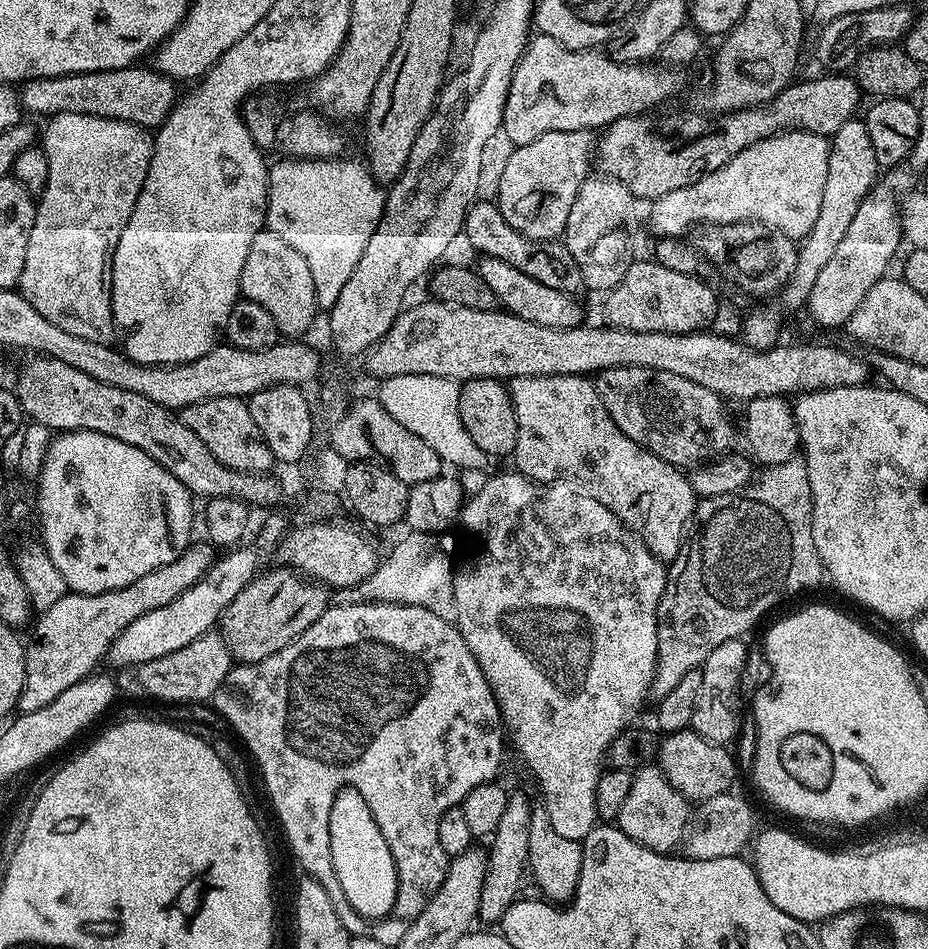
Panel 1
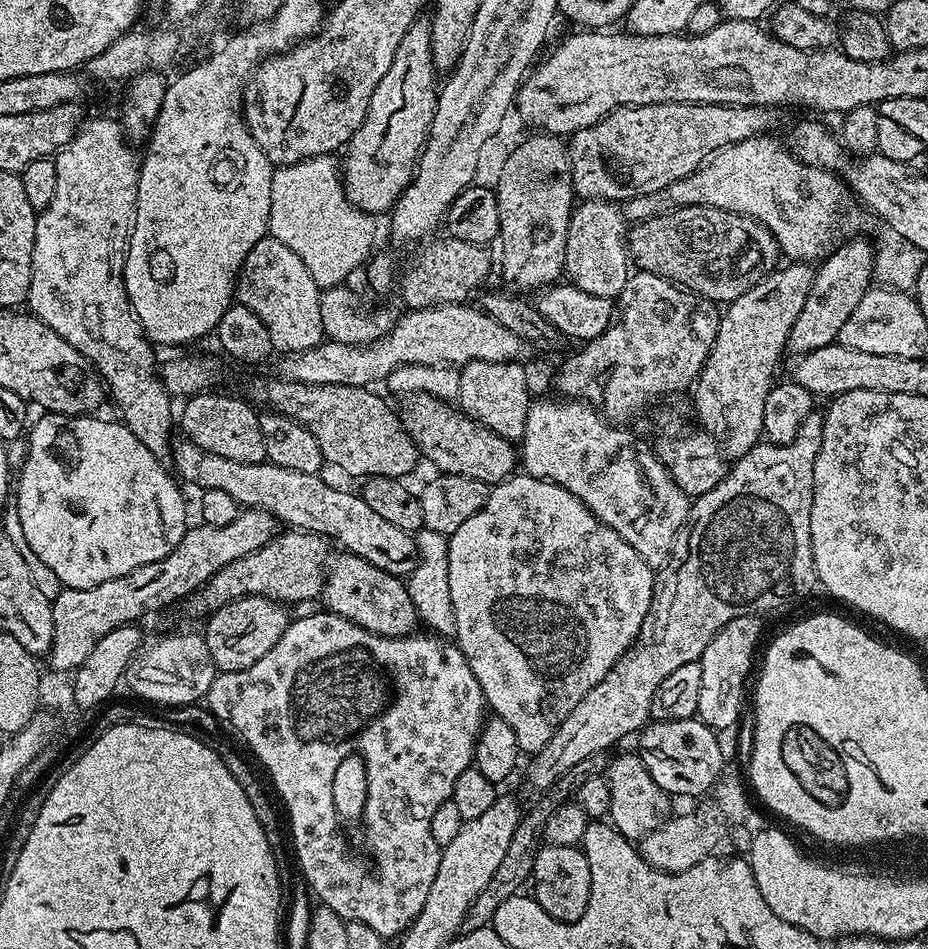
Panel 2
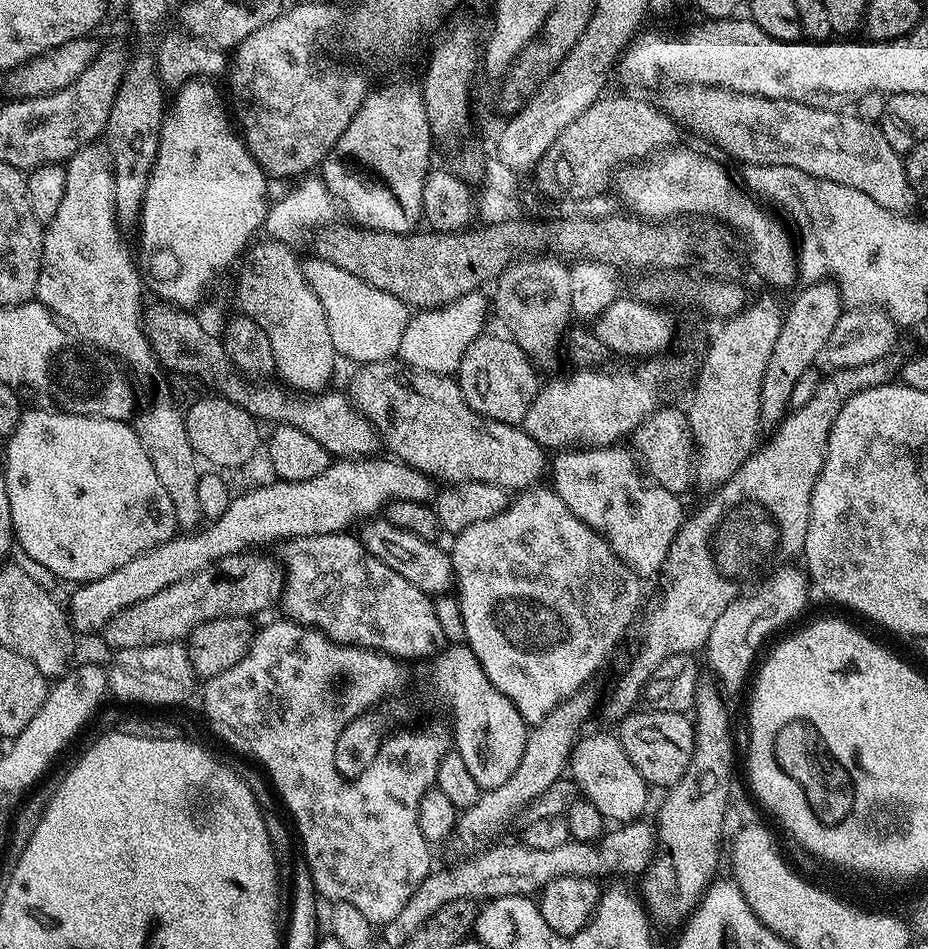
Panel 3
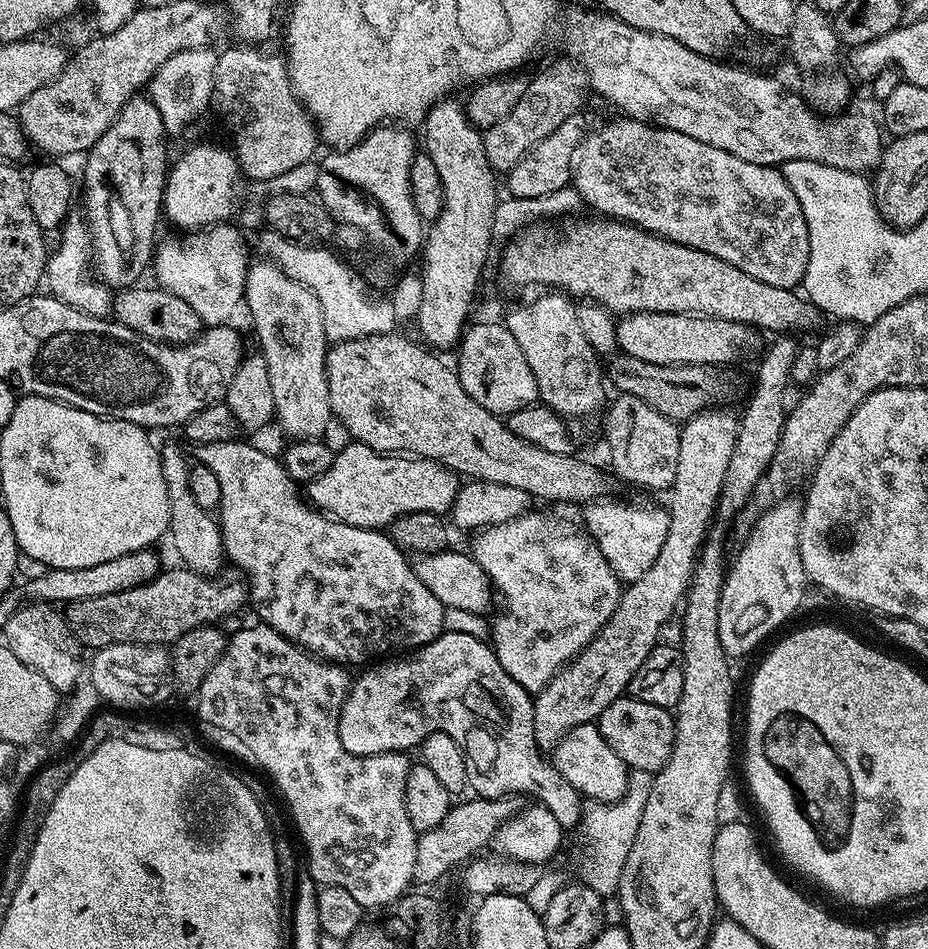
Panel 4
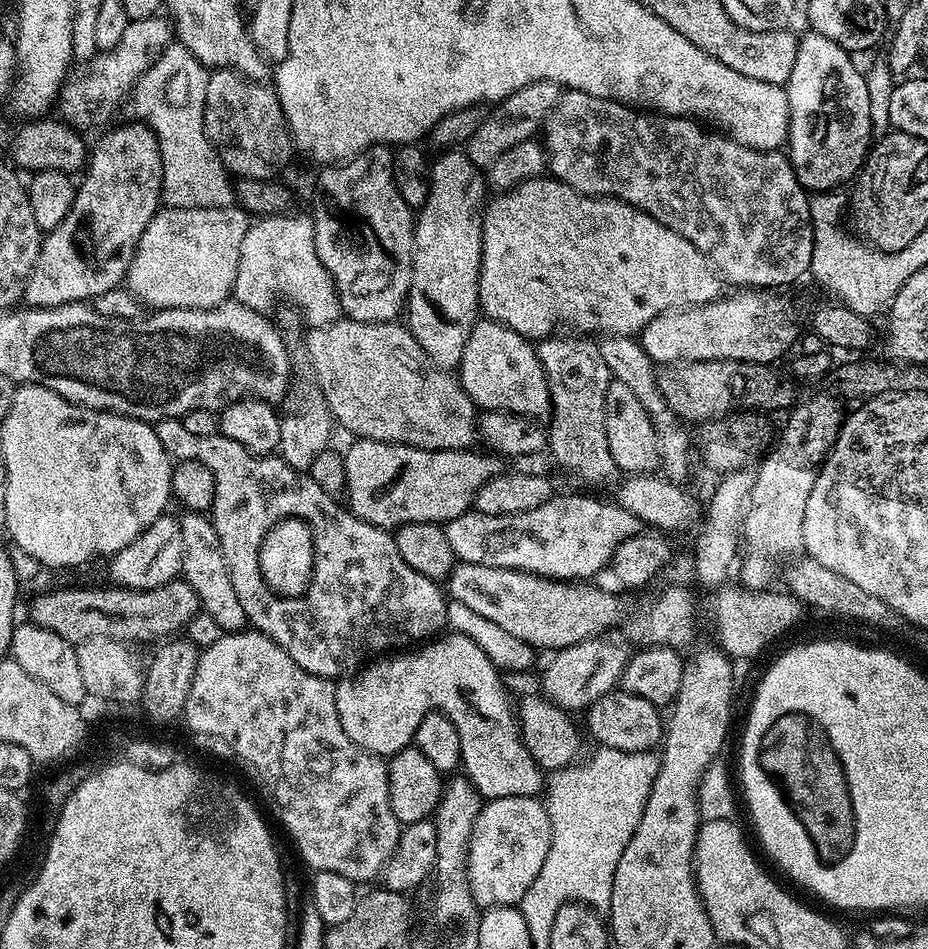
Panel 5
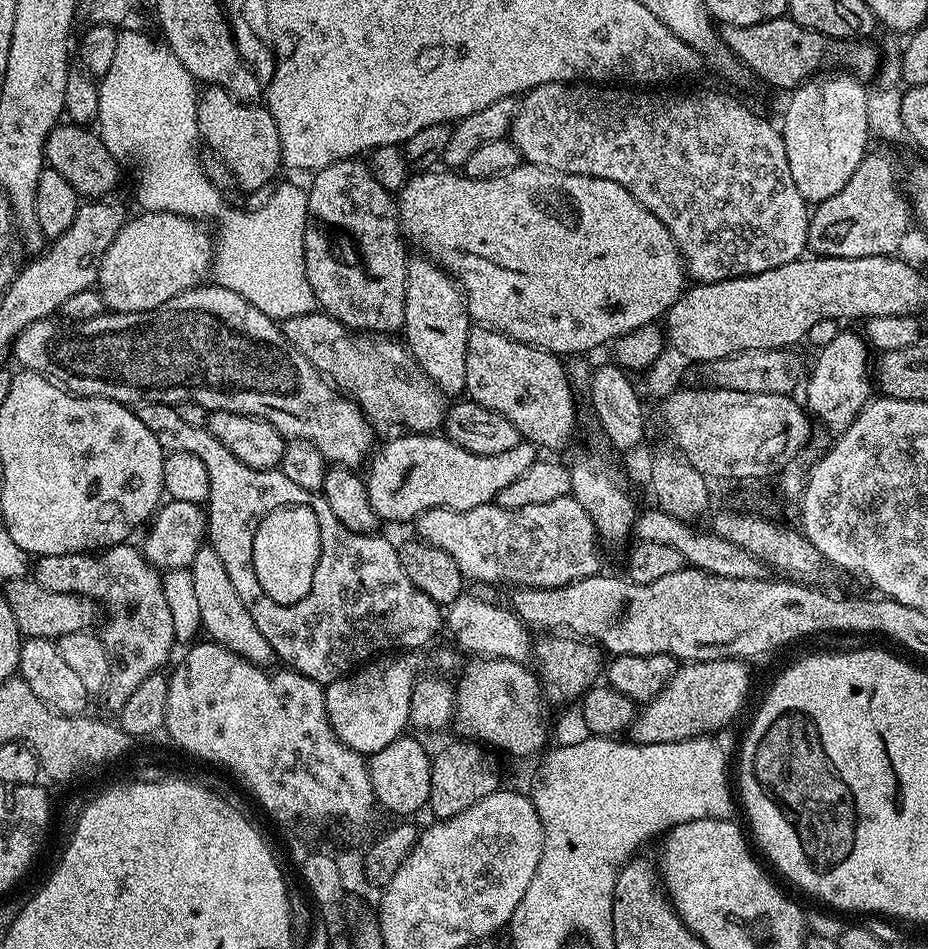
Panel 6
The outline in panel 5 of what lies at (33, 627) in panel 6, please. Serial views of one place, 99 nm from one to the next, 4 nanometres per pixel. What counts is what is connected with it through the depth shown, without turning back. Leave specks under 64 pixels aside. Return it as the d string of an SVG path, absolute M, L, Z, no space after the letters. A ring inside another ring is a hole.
M183 578L171 580L157 588L122 588L107 586L108 588L58 588L54 592L44 592L32 600L28 608L27 619L33 624L42 626L46 630L54 630L60 638L66 638L72 644L81 644L90 638L110 638L111 640L156 640L175 637L192 619L201 615L202 609L198 594Z

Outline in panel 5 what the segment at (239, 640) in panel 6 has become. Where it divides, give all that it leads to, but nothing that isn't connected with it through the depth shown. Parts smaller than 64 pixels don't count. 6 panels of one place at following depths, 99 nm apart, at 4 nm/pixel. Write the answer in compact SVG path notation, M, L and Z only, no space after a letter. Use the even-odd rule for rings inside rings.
M185 511L183 515L179 517L182 530L182 566L179 575L192 587L194 594L198 594L203 615L208 615L220 627L221 633L239 632L245 627L246 613L242 610L242 602L238 602L238 594L234 594L234 582L230 582L230 570L226 570L226 558L222 554L222 542L218 542L218 530L214 530L211 519L205 513Z

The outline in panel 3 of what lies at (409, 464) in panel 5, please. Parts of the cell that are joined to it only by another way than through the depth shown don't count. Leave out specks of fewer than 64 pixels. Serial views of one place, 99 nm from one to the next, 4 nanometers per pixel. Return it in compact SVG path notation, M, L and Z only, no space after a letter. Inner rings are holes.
M336 458L329 463L326 471L318 474L318 478L310 478L306 482L276 478L273 484L252 488L241 496L240 493L233 495L230 506L226 506L226 514L217 520L187 534L173 536L138 554L138 558L130 558L126 566L118 566L118 570L102 578L81 583L72 601L66 604L73 629L77 633L99 633L106 622L110 622L114 614L126 610L126 606L134 606L134 602L142 602L142 598L150 598L158 594L158 590L166 590L166 586L182 582L182 578L190 578L190 574L218 562L223 556L237 556L239 552L255 549L255 544L275 545L285 538L348 532L355 520L363 522L383 513L391 500L428 502L433 499L434 481L431 476L395 458L380 459Z

